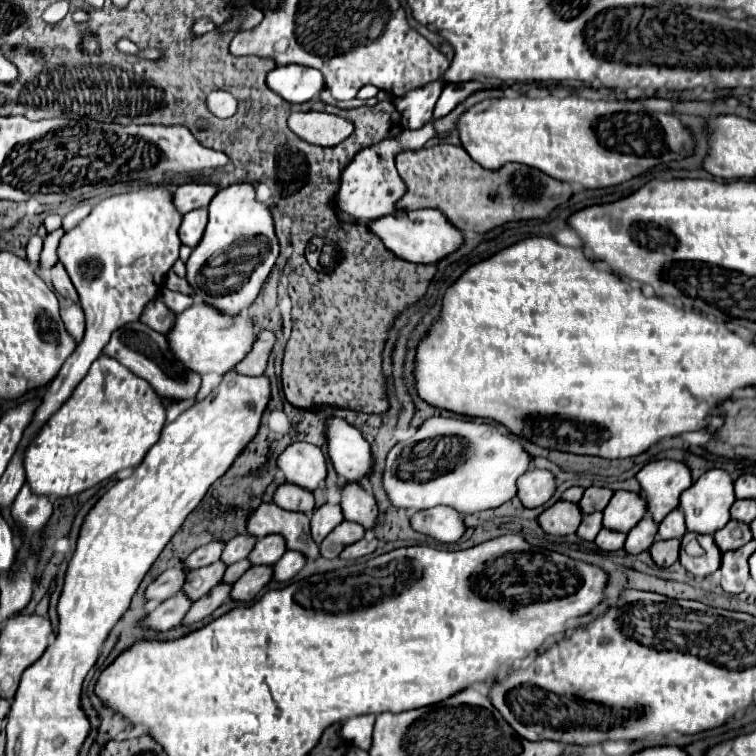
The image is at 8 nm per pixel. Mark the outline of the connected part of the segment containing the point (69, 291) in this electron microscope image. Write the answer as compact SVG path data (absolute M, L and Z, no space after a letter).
M57 262L57 266L51 270L51 282L53 282L53 288L67 300L73 300L73 302L79 302L79 296L75 292L75 286L71 284L67 272L63 270L63 264Z

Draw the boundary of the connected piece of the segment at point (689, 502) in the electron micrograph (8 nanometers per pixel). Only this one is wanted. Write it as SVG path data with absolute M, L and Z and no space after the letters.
M719 468L707 470L697 482L693 482L687 488L687 492L681 494L681 500L679 500L679 506L685 514L687 532L715 534L721 526L729 522L729 508L733 502L735 502L735 494L733 494L733 480L729 478L729 474Z

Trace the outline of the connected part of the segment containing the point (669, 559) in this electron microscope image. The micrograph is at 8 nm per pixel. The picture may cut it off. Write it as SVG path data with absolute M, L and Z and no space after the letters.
M659 540L659 542L655 542L649 548L653 562L661 568L671 566L679 558L679 544L681 544L679 540Z

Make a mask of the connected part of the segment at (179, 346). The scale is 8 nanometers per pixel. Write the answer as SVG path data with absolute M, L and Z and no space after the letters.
M195 302L191 308L175 316L175 326L165 334L175 360L195 374L225 374L239 360L245 358L251 344L255 342L255 330L247 314L225 316L203 302Z

